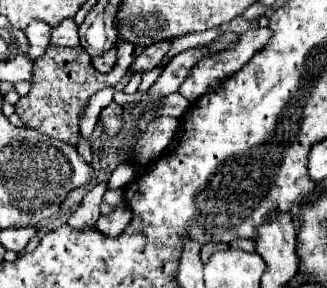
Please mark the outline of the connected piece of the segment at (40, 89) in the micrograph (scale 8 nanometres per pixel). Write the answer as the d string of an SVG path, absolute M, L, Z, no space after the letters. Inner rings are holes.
M120 43L118 61L116 61L114 69L110 73L102 75L92 67L90 55L86 53L84 47L80 47L80 45L78 47L48 45L46 53L38 61L34 61L30 93L20 97L20 101L16 103L16 113L20 115L24 127L36 129L44 135L64 139L64 141L70 141L70 145L76 145L78 143L78 115L82 113L88 97L92 93L96 93L98 89L116 85L124 77L124 73L132 65L132 61L142 53L142 49L144 47L140 47L140 45Z

